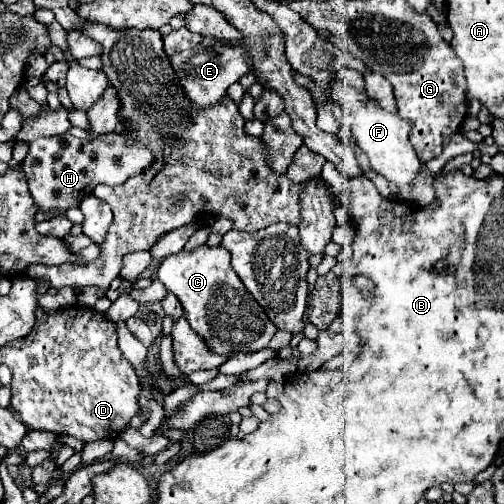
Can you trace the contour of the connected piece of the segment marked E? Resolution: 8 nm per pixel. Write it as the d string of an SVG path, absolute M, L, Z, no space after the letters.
M204 38L198 46L170 56L170 64L178 76L180 88L186 92L186 98L198 110L208 108L210 104L216 104L218 100L222 100L226 96L228 86L238 82L240 76L248 72L242 48L230 48L230 46L226 46L218 40L212 40L212 38Z

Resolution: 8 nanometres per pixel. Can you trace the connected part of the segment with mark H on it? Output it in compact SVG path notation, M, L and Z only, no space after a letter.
M70 132L62 136L48 136L38 138L30 142L30 152L22 162L22 168L26 172L28 188L34 196L34 202L40 210L50 212L58 210L64 214L68 208L78 206L98 184L124 184L130 176L136 176L150 168L154 162L154 154L142 146L136 144L132 148L122 144L122 136L112 132L110 136L100 136L94 142L78 140Z

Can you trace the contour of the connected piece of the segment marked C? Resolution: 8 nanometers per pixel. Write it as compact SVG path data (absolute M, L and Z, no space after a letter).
M202 244L194 250L182 250L164 258L158 268L158 280L182 302L192 330L206 340L212 352L226 356L234 356L236 352L256 352L266 348L276 332L276 326L264 316L264 310L230 266L230 252L222 246L210 248Z

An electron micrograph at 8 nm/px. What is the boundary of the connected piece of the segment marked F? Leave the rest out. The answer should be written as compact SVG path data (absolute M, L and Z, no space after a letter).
M336 82L330 86L330 100L340 104L342 120L350 124L352 134L354 134L358 146L368 154L372 168L378 174L382 174L386 180L392 180L398 186L400 200L412 202L410 182L420 172L420 160L408 140L408 134L412 128L408 124L408 120L402 120L402 116L398 116L398 112L386 112L384 108L378 108L378 104L374 104L374 100L370 100L370 96L366 96L366 92L356 90L344 82Z

